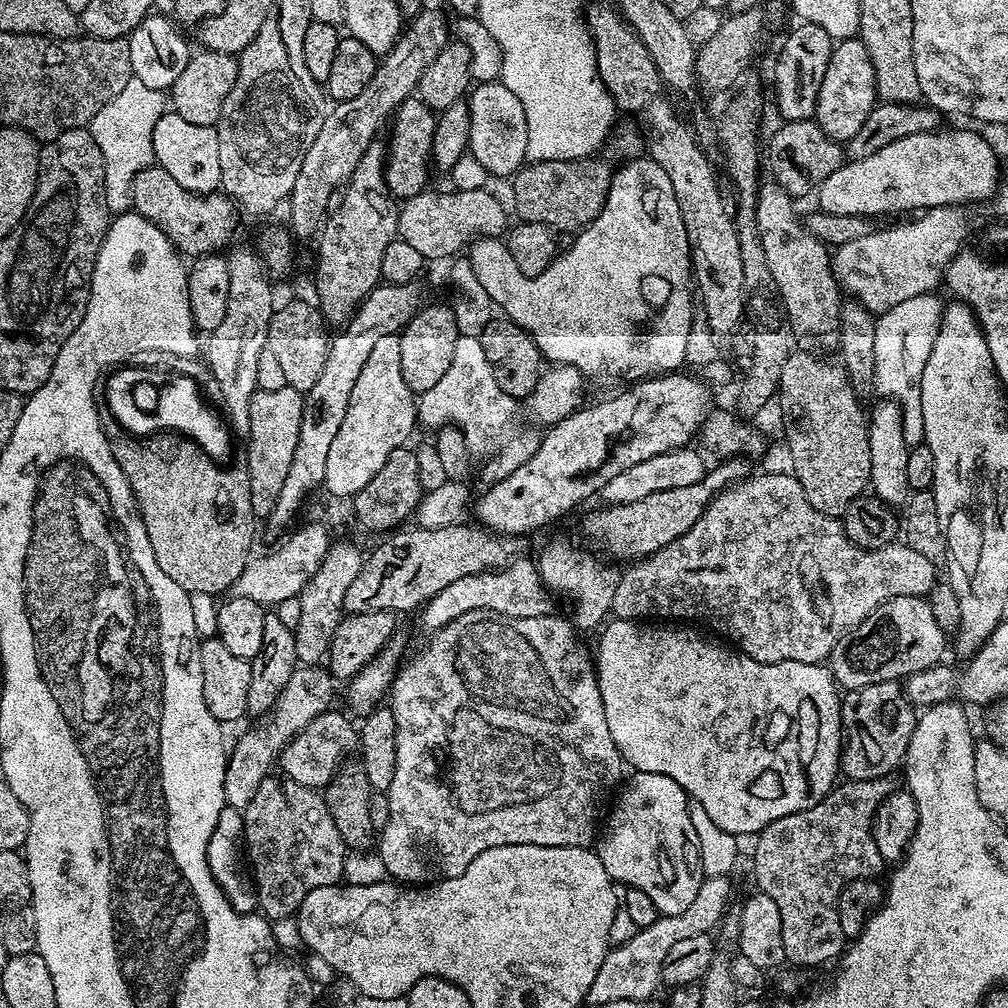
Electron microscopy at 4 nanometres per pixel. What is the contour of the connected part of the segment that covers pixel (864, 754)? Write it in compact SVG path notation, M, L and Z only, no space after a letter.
M887 680L851 689L843 697L841 719L846 731L846 743L843 745L840 757L841 773L850 780L882 780L891 777L891 772L903 765L904 756L910 746L910 738L914 734L918 712L909 700L901 681Z

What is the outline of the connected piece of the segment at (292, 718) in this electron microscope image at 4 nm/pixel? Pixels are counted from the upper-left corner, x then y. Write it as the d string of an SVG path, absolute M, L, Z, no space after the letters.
M300 666L286 682L282 694L276 700L267 717L268 728L252 728L240 736L236 749L231 749L228 758L228 769L224 778L224 798L229 808L243 810L254 798L254 790L258 790L261 782L273 771L274 765L279 761L280 753L285 746L304 731L304 727L314 718L318 718L329 707L328 691L331 690L333 681L329 673L320 666Z

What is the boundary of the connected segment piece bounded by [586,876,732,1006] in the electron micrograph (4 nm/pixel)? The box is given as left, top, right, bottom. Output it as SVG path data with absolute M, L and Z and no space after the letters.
M705 876L698 887L698 894L695 895L694 902L690 908L677 916L660 915L650 926L637 930L625 944L617 944L609 951L608 957L602 962L598 978L594 978L594 986L590 986L586 997L590 1005L603 1006L606 1002L615 1000L650 1000L657 994L656 987L662 984L662 962L666 962L666 954L670 954L671 948L677 942L682 942L682 938L694 938L703 932L711 933L712 927L719 925L724 919L724 913L729 911L728 899L732 896L732 884L728 876Z

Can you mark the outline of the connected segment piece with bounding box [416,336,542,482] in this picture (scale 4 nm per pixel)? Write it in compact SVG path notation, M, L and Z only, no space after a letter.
M480 337L458 338L450 370L442 374L431 390L419 393L416 419L433 430L443 429L447 424L459 428L471 455L485 456L484 476L488 482L500 481L528 462L538 450L542 437L540 432L524 424L521 405L510 394L502 392Z

